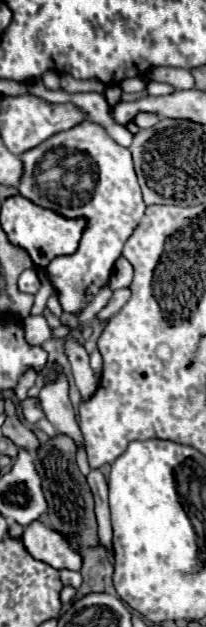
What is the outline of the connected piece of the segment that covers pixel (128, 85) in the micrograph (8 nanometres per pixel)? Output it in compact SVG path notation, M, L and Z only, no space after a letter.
M135 76L131 80L123 80L123 84L119 84L119 88L123 92L141 92L141 90L145 90L145 84L147 84L147 80L143 76Z

